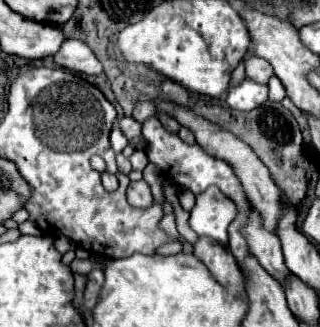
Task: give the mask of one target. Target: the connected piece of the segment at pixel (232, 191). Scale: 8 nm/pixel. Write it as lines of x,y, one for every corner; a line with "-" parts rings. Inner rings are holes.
151,116
143,122
143,136
147,140
147,156
149,156
149,162
153,162
155,166
161,168
161,172
165,176
169,176
177,186
183,186
187,190
191,190
195,196
201,194
207,186
217,186
223,194
227,194
229,198
233,198
233,202
237,204
239,208
239,216
237,220
233,220
233,224
229,226
229,248
233,252
233,256
241,262
247,254
249,254
249,246
245,242
245,238
241,236
241,226
245,224
247,220
247,212
249,212
249,204
247,204
247,196
243,192
243,186
239,182
239,178
235,176
233,168
225,162
225,160
219,160
219,158
213,158
213,156
207,156
203,152
203,148
199,144
185,144
177,134
169,134
157,116

